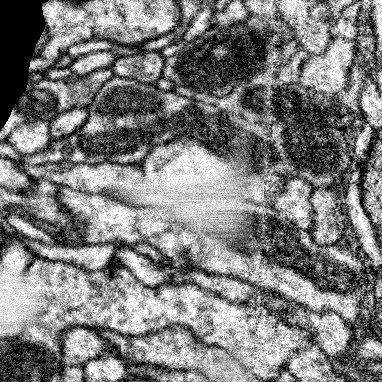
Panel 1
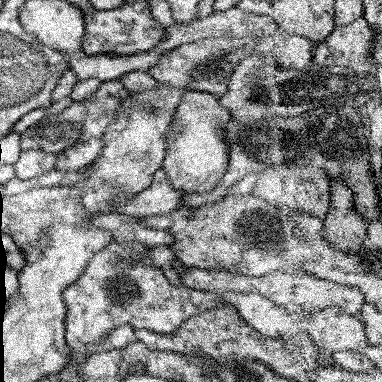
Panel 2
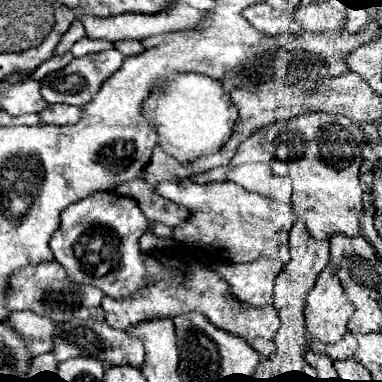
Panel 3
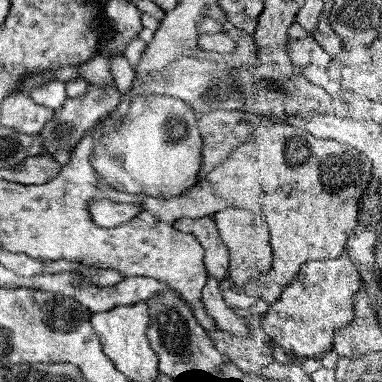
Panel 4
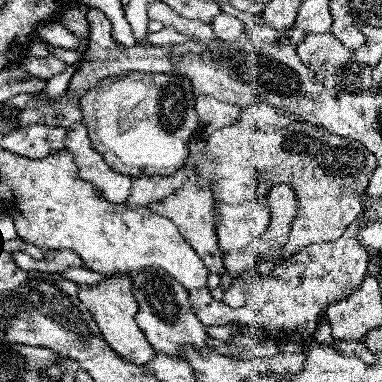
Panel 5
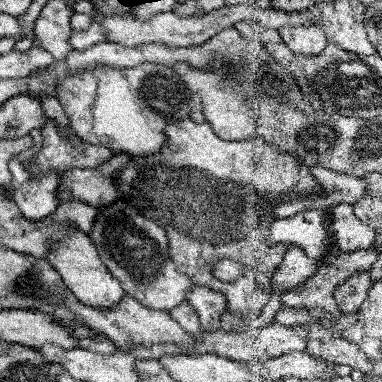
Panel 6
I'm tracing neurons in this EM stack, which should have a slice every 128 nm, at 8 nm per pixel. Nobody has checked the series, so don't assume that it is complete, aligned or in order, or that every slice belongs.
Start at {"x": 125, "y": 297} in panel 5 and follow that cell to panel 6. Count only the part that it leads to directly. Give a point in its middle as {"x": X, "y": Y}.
{"x": 76, "y": 259}

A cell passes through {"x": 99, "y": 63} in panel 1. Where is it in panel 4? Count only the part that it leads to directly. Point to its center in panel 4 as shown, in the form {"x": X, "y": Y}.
{"x": 55, "y": 95}

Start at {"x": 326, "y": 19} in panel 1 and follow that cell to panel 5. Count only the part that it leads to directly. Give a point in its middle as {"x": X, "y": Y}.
{"x": 326, "y": 56}

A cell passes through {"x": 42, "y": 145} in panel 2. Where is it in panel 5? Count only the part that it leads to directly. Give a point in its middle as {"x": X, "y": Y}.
{"x": 104, "y": 58}

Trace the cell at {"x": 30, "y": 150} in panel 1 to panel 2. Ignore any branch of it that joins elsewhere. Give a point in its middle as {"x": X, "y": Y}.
{"x": 33, "y": 164}

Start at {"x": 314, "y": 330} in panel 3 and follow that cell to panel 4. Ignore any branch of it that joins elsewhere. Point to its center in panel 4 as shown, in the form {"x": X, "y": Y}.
{"x": 304, "y": 324}

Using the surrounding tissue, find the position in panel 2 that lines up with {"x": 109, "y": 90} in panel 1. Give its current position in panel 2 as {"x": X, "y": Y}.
{"x": 117, "y": 108}

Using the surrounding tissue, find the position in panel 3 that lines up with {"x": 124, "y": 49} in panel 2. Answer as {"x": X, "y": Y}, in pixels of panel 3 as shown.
{"x": 132, "y": 16}

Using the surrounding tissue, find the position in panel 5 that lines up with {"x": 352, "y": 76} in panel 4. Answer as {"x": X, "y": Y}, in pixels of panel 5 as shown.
{"x": 359, "y": 68}

